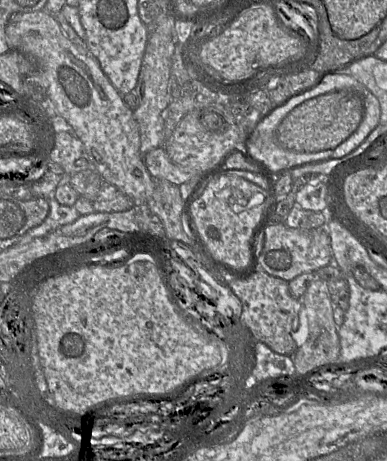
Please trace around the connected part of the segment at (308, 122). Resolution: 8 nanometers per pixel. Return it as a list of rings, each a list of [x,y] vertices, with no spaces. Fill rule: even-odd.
[[[340,90],[323,94],[291,110],[276,129],[276,141],[280,146],[296,152],[335,149],[357,130],[363,117],[363,100],[357,92]]]

